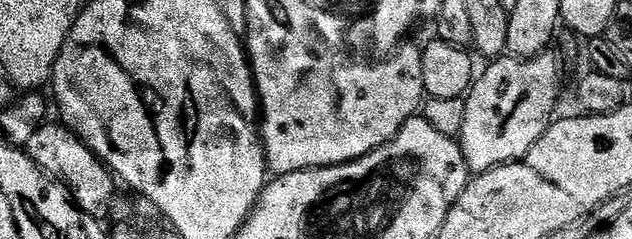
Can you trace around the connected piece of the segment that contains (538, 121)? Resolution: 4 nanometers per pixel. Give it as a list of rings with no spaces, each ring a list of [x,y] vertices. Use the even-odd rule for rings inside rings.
[[[553,51],[524,59],[502,55],[486,65],[489,66],[482,73],[480,70],[464,98],[465,122],[459,138],[473,175],[527,156],[549,128],[553,108],[557,105],[557,92],[561,89],[561,65]]]

